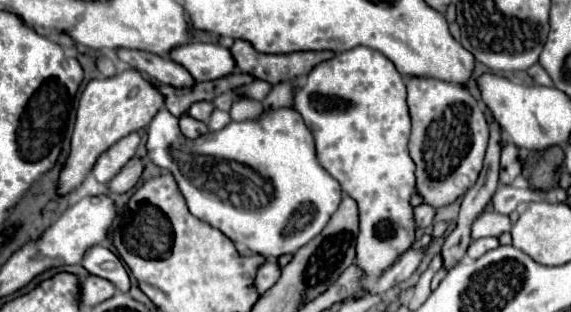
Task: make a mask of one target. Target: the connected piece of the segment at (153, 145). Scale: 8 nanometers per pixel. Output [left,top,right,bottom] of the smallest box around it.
[147,107,343,257]

